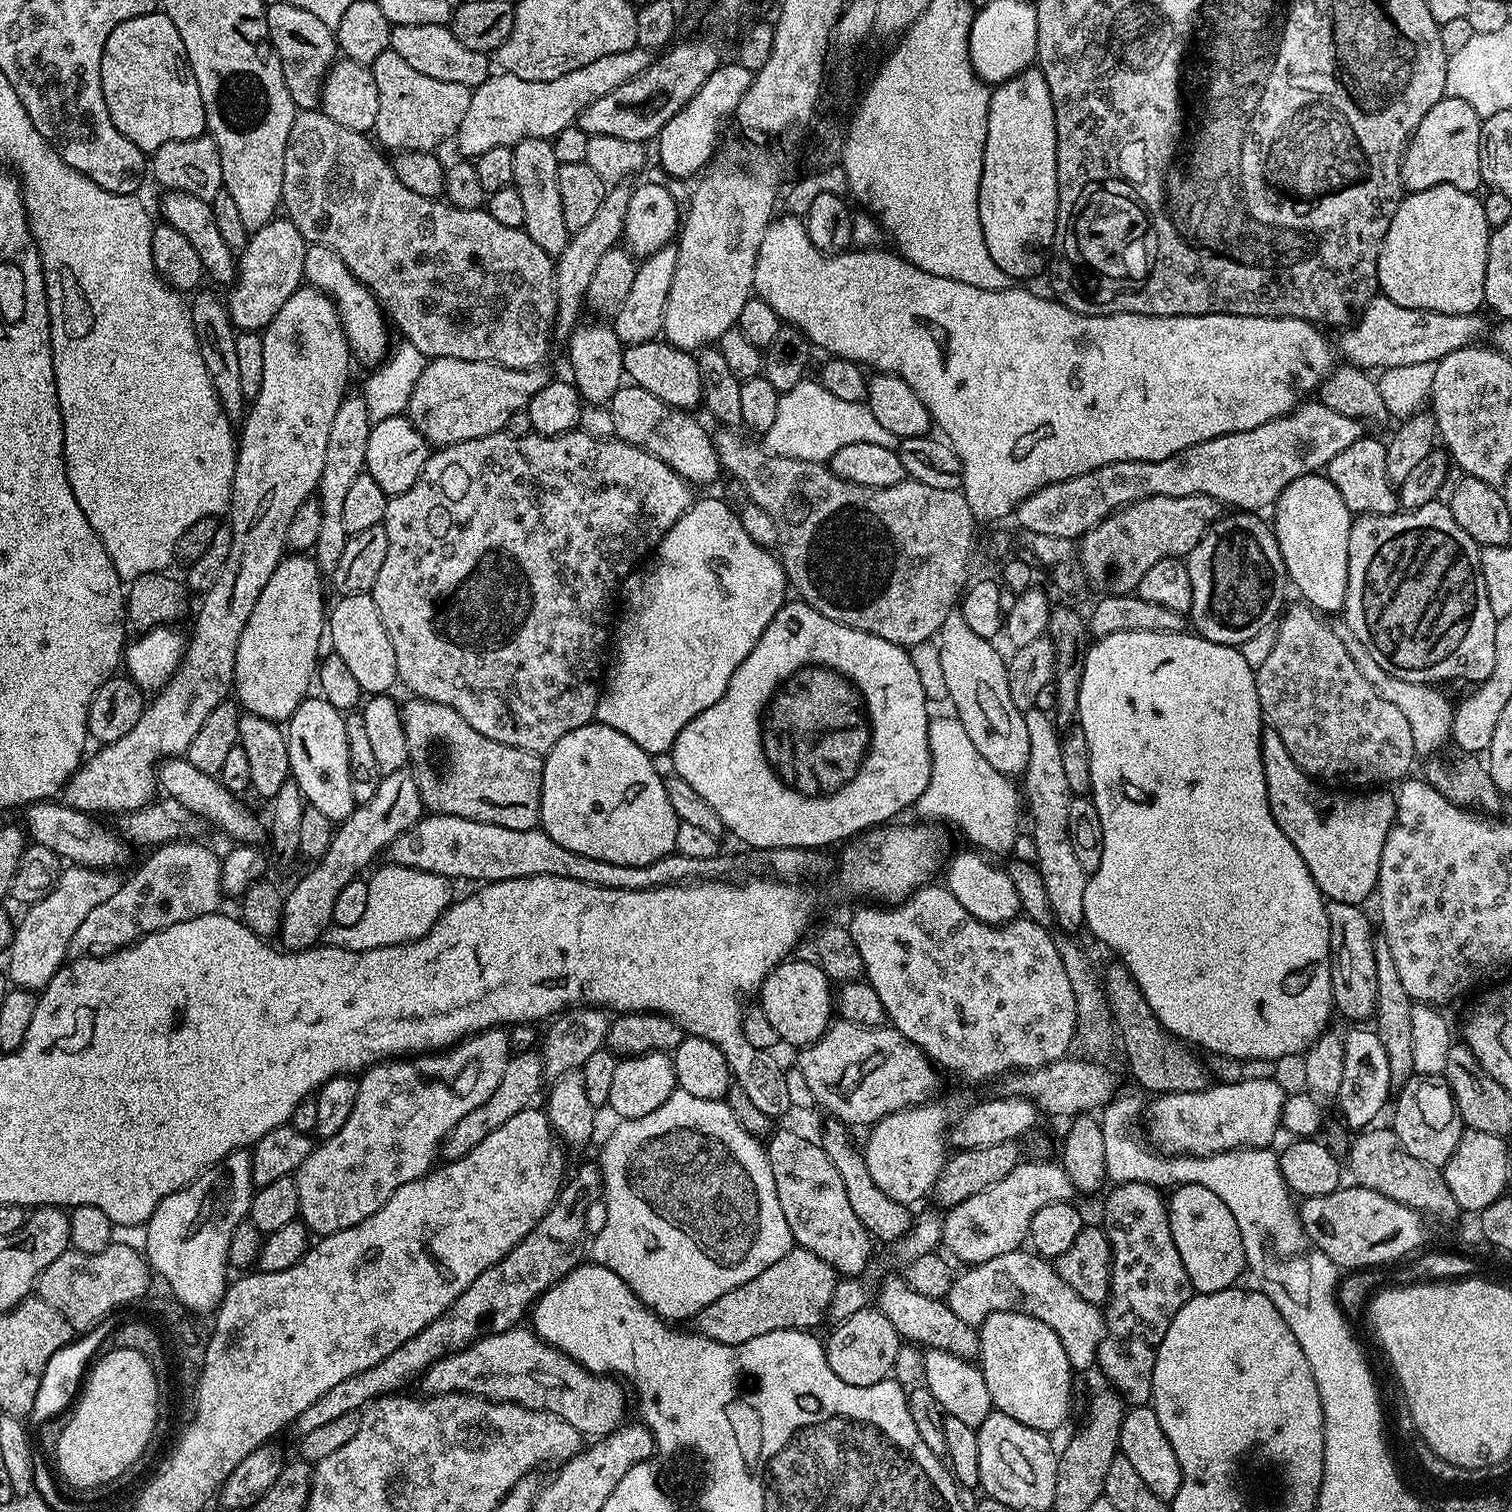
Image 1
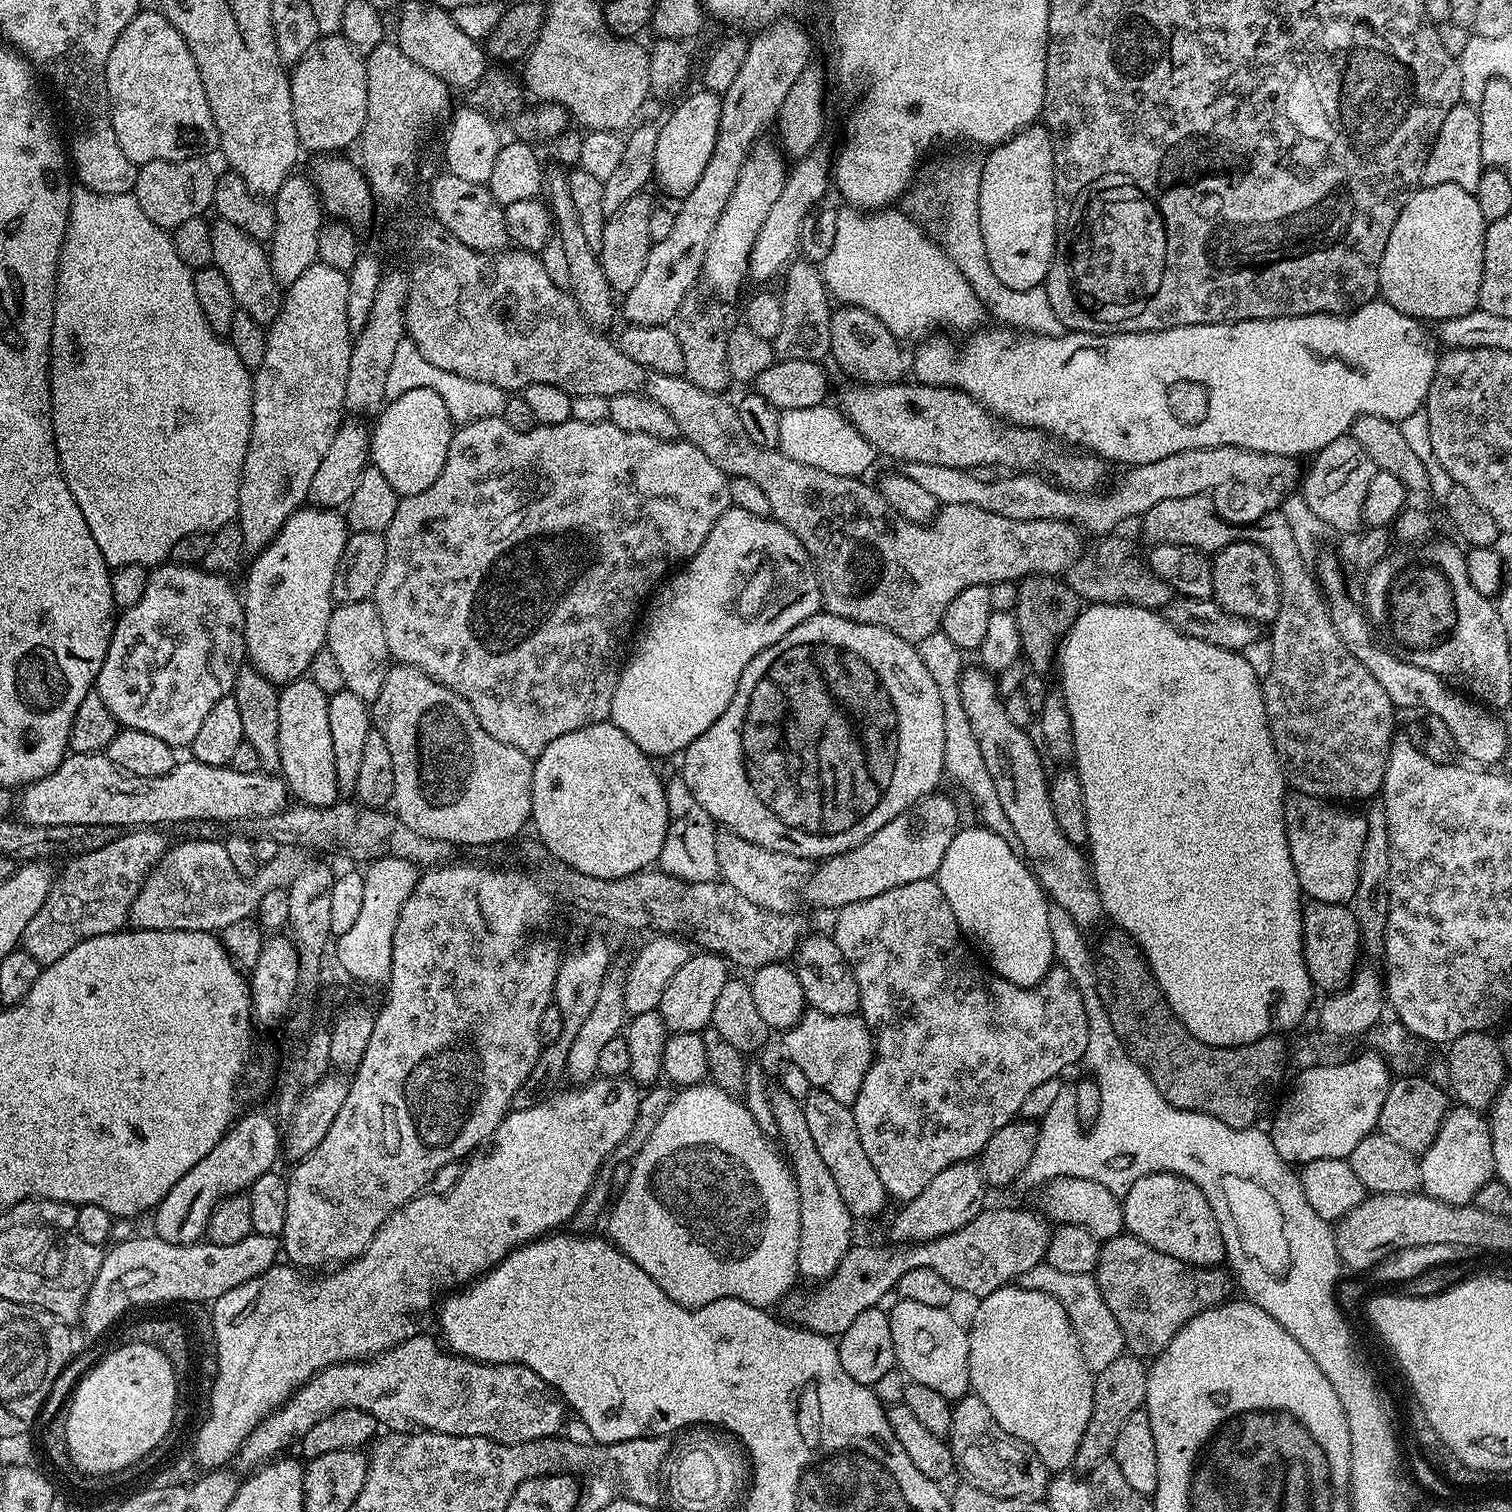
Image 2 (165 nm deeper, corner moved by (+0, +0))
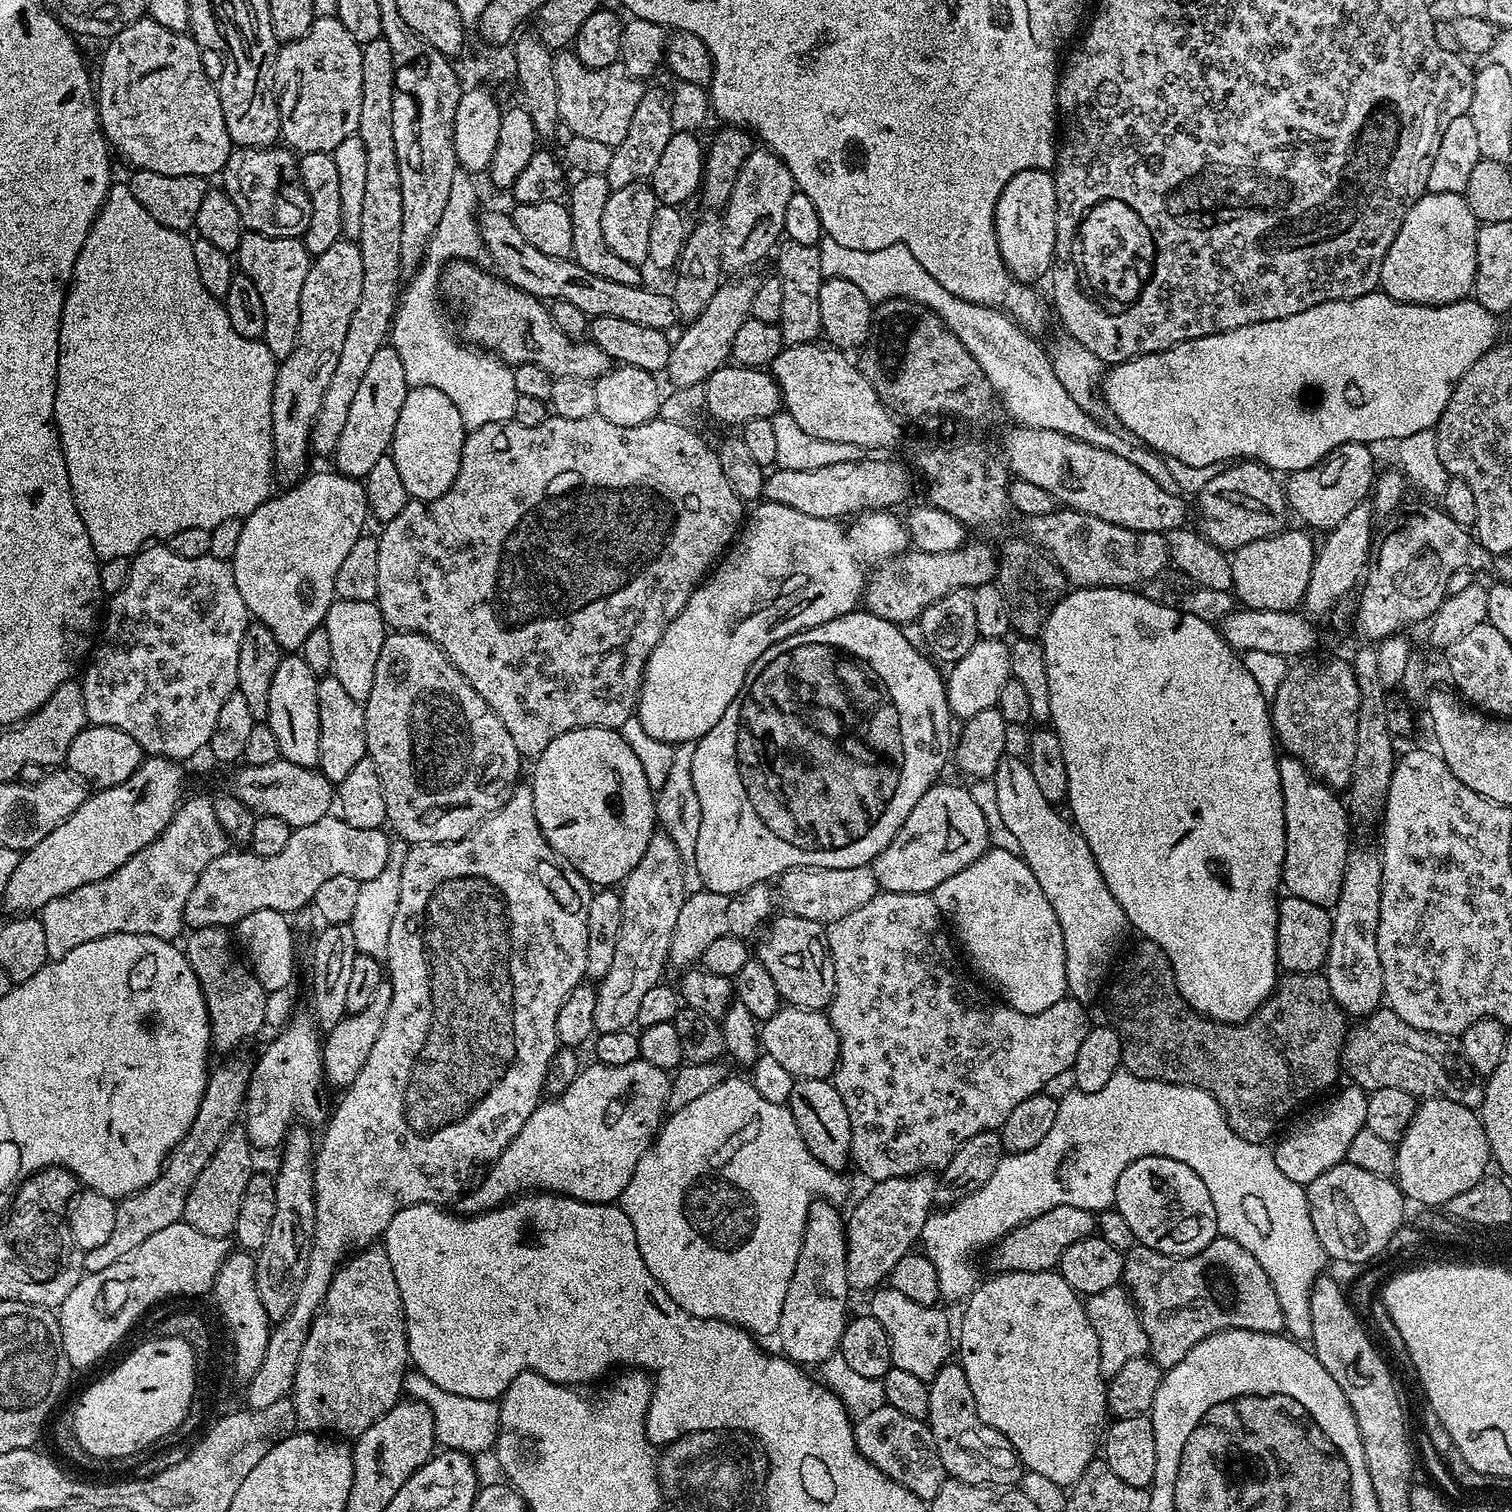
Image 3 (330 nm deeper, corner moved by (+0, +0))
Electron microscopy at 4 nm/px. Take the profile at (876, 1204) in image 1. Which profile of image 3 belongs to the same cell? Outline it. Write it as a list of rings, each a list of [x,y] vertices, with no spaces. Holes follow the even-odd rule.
[[[796,1079],[790,1090],[787,1105],[792,1109],[792,1117],[802,1134],[802,1142],[806,1142],[810,1154],[814,1154],[814,1158],[818,1158],[822,1166],[843,1173],[844,1167],[849,1167],[850,1164],[852,1135],[850,1114],[846,1114],[846,1102],[842,1102],[842,1094],[838,1094],[835,1083],[831,1079]]]

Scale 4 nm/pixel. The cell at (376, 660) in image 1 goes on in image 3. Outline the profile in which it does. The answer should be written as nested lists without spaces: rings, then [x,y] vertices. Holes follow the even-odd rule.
[[[337,598],[333,600],[322,627],[326,630],[326,634],[330,634],[330,646],[332,648],[332,656],[334,657],[331,675],[338,678],[339,684],[341,684],[341,686],[350,693],[350,698],[354,698],[355,700],[359,700],[361,702],[368,700],[370,698],[370,689],[374,686],[374,670],[378,667],[378,654],[382,650],[382,642],[384,641],[386,635],[386,625],[384,619],[382,618],[382,614],[380,613],[379,604],[375,602],[350,602],[349,600]]]

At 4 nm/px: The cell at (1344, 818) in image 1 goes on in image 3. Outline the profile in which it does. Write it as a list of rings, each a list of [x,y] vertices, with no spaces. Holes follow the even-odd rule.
[[[1284,754],[1279,757],[1278,763],[1286,826],[1283,887],[1289,896],[1306,898],[1306,902],[1314,902],[1314,906],[1331,910],[1338,902],[1348,865],[1350,813],[1345,801],[1341,797],[1339,800],[1336,797],[1339,795],[1328,785],[1320,783],[1301,760]]]

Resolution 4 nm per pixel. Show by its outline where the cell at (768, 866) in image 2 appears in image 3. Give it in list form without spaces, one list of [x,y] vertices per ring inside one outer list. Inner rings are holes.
[[[868,866],[862,868],[792,868],[779,876],[778,884],[780,884],[779,899],[780,896],[784,899],[784,904],[788,907],[785,909],[791,915],[798,918],[810,918],[825,926],[834,923],[838,918],[843,918],[845,914],[858,910],[858,906],[866,906],[866,902],[870,902],[870,898],[874,898],[878,891],[874,874]]]

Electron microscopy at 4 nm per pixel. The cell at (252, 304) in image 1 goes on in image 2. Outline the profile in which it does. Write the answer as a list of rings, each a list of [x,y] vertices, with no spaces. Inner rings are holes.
[[[293,174],[282,182],[274,197],[276,225],[270,241],[270,259],[276,281],[282,286],[298,282],[302,270],[318,260],[318,230],[326,223],[326,213],[320,206],[316,186],[307,175]]]

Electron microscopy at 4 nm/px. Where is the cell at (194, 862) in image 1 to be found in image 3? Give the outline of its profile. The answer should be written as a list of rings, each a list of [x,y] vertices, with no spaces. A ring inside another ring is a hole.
[[[339,815],[323,816],[318,822],[310,826],[302,826],[290,834],[290,842],[282,849],[282,854],[273,856],[259,856],[251,850],[229,850],[222,853],[198,878],[194,890],[184,907],[184,922],[189,929],[205,928],[206,926],[236,926],[246,914],[254,914],[254,910],[278,910],[285,914],[293,914],[299,908],[309,907],[314,894],[318,894],[318,886],[327,882],[329,878],[338,878],[338,874],[346,874],[350,878],[361,882],[374,878],[388,865],[390,854],[390,836],[387,831],[358,830],[350,826]]]

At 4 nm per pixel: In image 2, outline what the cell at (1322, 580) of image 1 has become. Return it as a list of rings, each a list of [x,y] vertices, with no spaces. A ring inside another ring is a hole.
[[[1321,555],[1318,560],[1318,583],[1326,593],[1330,605],[1328,613],[1334,622],[1334,630],[1338,630],[1338,638],[1342,638],[1342,646],[1370,670],[1370,674],[1386,690],[1386,698],[1390,698],[1393,706],[1405,704],[1408,708],[1424,708],[1427,714],[1438,714],[1442,722],[1446,722],[1448,735],[1453,745],[1460,747],[1464,756],[1469,756],[1471,763],[1476,766],[1496,766],[1508,748],[1508,732],[1499,720],[1499,715],[1493,714],[1487,707],[1473,702],[1467,695],[1461,694],[1447,680],[1442,679],[1434,670],[1426,670],[1422,666],[1414,666],[1400,659],[1395,652],[1387,647],[1379,648],[1368,637],[1369,625],[1366,623],[1366,613],[1343,592],[1344,572],[1340,564],[1332,556]],[[1365,624],[1365,625],[1364,625]],[[1368,627],[1368,628],[1367,628]],[[1460,695],[1460,696],[1459,696]],[[1472,703],[1472,704],[1471,704]],[[1492,715],[1492,716],[1491,716]]]

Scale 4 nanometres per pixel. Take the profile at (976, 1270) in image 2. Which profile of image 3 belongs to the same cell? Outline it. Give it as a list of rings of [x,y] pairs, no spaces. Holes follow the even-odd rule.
[[[1054,1206],[1053,1210],[1026,1221],[997,1241],[992,1250],[992,1262],[996,1268],[994,1270],[1032,1273],[1051,1271],[1059,1265],[1063,1250],[1074,1242],[1093,1235],[1097,1226],[1095,1213],[1078,1206]]]

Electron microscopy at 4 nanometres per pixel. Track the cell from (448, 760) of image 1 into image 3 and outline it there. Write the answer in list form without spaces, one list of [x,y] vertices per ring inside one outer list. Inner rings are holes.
[[[389,631],[382,642],[382,650],[378,654],[378,667],[374,670],[374,686],[370,689],[370,698],[363,701],[364,717],[366,718],[366,746],[368,747],[367,759],[374,762],[378,770],[378,778],[382,778],[382,794],[386,798],[387,823],[392,824],[391,831],[399,839],[408,841],[409,845],[414,844],[449,844],[455,840],[461,840],[479,826],[488,816],[494,813],[506,801],[512,797],[512,790],[516,787],[520,776],[520,763],[522,757],[518,746],[514,746],[514,738],[510,738],[510,730],[502,726],[502,718],[490,710],[490,706],[466,682],[466,678],[446,658],[446,654],[430,638],[426,638],[417,632]]]

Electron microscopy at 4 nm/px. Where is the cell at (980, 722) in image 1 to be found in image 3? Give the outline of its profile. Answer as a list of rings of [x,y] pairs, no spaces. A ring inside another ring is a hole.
[[[1003,756],[998,762],[997,770],[991,778],[997,788],[999,813],[1006,822],[1006,827],[1015,835],[1016,841],[1021,846],[1020,855],[1030,866],[1030,874],[1038,878],[1038,886],[1042,886],[1042,894],[1046,894],[1046,902],[1054,906],[1054,914],[1058,914],[1058,926],[1062,926],[1064,939],[1064,953],[1066,954],[1066,982],[1068,983],[1067,995],[1079,1004],[1091,1005],[1091,1000],[1096,995],[1101,995],[1110,973],[1113,971],[1112,959],[1116,956],[1116,943],[1124,936],[1124,928],[1129,927],[1126,914],[1122,906],[1118,906],[1118,898],[1110,894],[1110,886],[1106,878],[1102,878],[1102,870],[1082,834],[1067,819],[1059,816],[1057,809],[1046,797],[1034,774],[1030,774],[1027,759],[1018,756]]]

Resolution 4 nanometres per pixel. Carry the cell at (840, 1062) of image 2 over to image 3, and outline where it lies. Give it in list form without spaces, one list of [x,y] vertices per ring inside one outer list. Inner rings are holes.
[[[781,1006],[773,1016],[760,1024],[760,1047],[763,1055],[776,1059],[798,1080],[827,1080],[840,1061],[840,1039],[823,1011],[815,1008]]]

